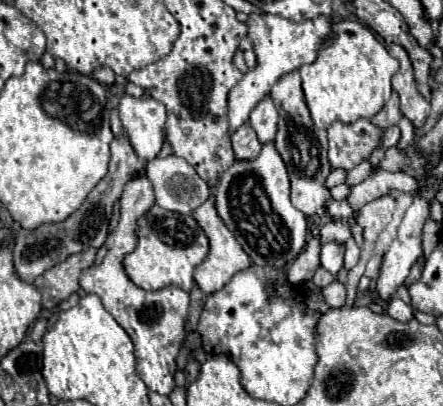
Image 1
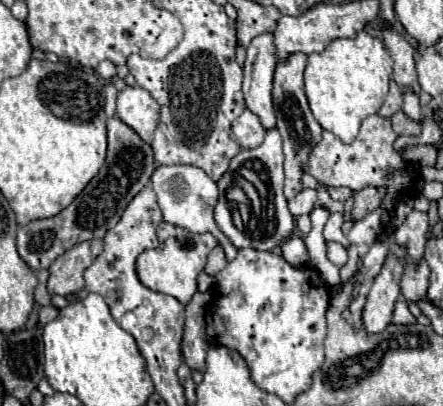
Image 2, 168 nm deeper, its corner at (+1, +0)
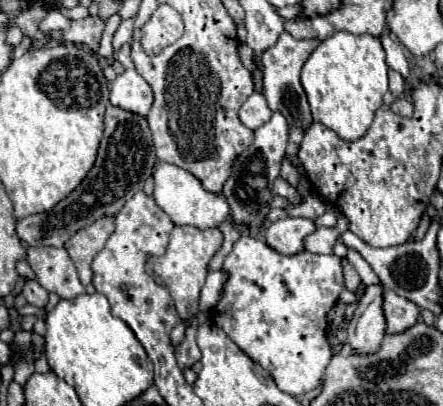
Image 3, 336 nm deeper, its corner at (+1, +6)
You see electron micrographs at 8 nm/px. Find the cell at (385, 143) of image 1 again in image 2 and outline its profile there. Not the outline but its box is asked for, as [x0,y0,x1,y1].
[392,111,420,135]

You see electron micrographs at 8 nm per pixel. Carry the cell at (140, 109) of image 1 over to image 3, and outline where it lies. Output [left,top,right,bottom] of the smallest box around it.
[110,69,152,117]

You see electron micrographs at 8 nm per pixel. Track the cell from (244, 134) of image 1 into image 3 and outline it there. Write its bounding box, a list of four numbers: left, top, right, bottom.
[238,91,272,131]

